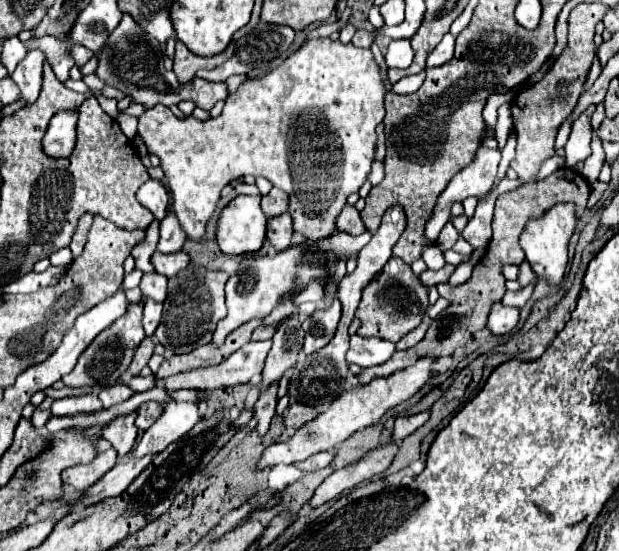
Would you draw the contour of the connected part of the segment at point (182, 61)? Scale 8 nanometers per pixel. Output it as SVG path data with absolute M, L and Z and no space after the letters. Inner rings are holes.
M180 40L176 42L176 58L174 58L174 72L178 76L180 82L188 82L194 78L194 74L202 68L212 70L220 64L224 64L228 58L232 58L236 48L236 42L232 42L224 52L216 54L216 56L198 56L194 52L190 52Z

